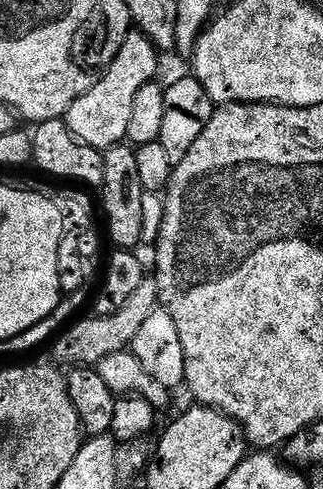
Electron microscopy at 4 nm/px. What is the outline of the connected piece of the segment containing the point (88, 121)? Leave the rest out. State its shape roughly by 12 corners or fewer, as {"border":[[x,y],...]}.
{"border":[[131,31],[101,78],[65,112],[83,143],[114,149],[159,50]]}

